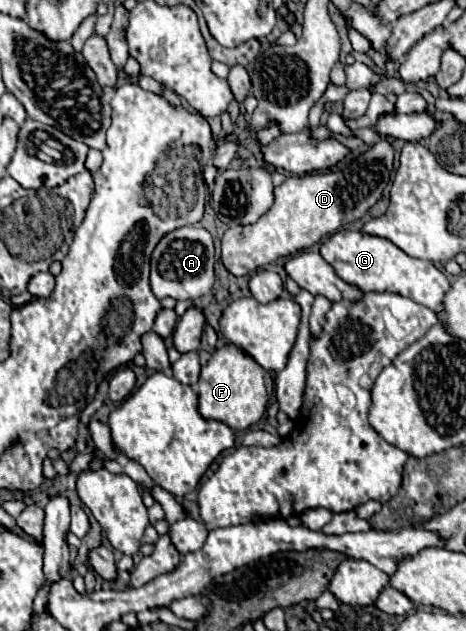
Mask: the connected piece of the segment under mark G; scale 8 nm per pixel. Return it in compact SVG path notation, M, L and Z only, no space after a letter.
M338 231L322 243L320 255L336 269L336 275L342 281L358 287L364 293L400 293L442 315L442 297L450 287L448 277L436 269L434 263L406 255L388 239L364 235L362 231Z

